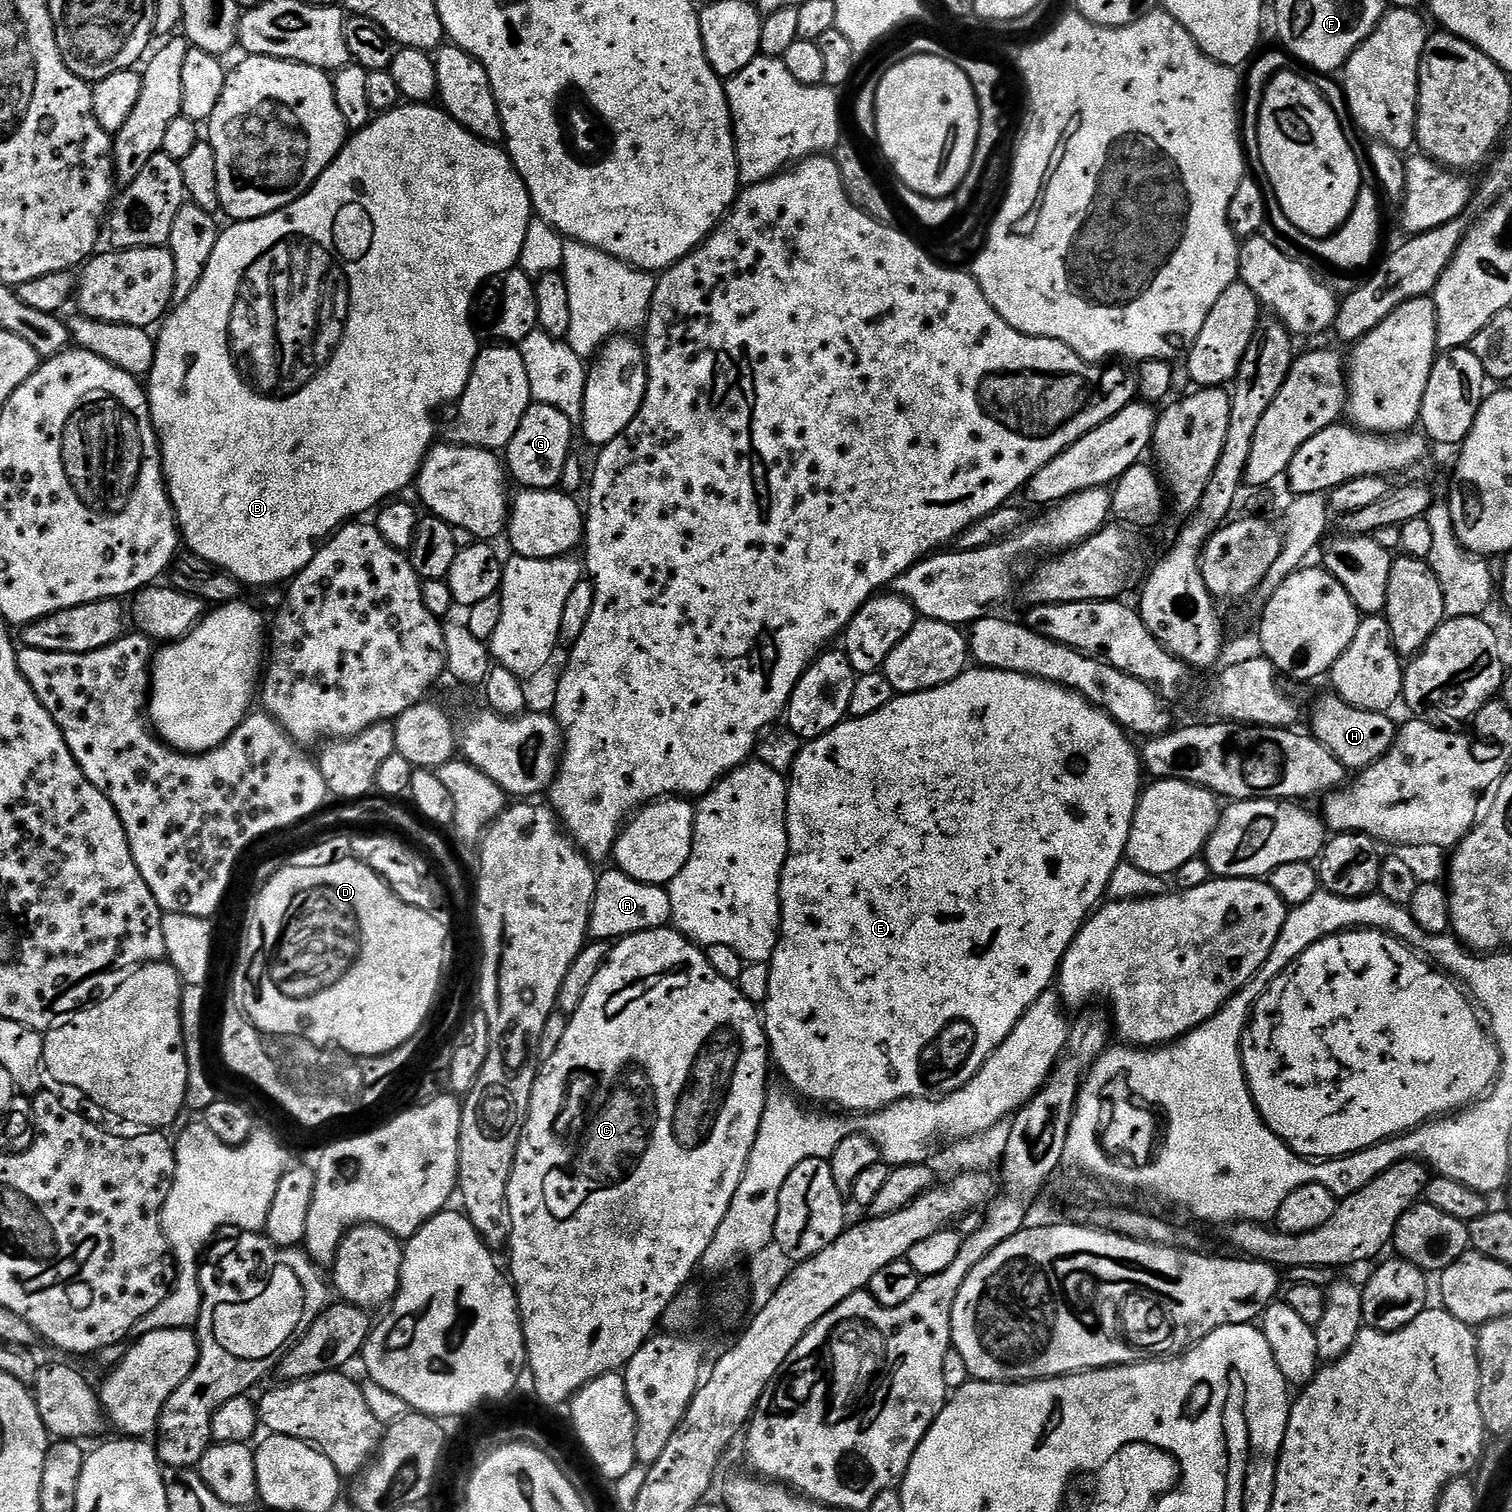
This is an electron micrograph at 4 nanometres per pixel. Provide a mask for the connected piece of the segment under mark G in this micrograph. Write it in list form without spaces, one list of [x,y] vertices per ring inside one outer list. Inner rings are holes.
[[[531,404],[506,449],[506,468],[511,479],[513,476],[521,489],[555,489],[562,478],[563,467],[574,452],[572,430],[574,424],[562,411],[550,405]]]

